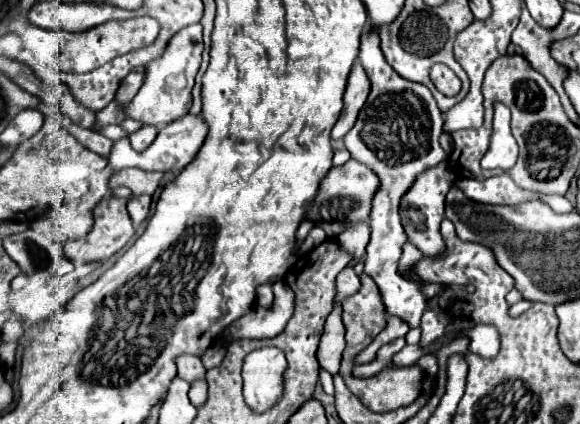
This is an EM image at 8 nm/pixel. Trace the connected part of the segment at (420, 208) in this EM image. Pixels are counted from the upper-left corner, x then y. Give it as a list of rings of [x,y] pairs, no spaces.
[[[440,163],[440,167],[432,167],[432,171],[424,171],[424,175],[416,179],[412,191],[408,191],[400,203],[400,217],[408,241],[414,243],[424,253],[424,257],[430,259],[442,259],[446,255],[446,243],[440,235],[440,223],[444,221],[444,201],[450,185],[452,185],[452,173],[448,171],[446,163]]]

